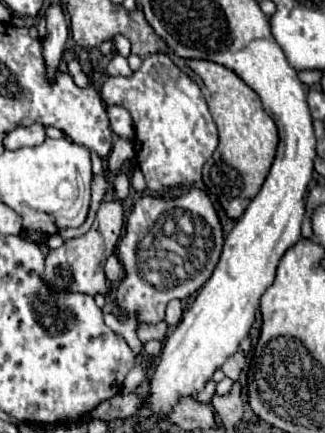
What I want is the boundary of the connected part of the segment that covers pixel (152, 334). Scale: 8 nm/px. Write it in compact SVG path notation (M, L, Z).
M163 321L163 323L157 323L157 325L141 325L137 329L137 335L139 335L141 343L147 343L151 339L165 339L165 335L167 335L165 331L167 331L167 323Z

